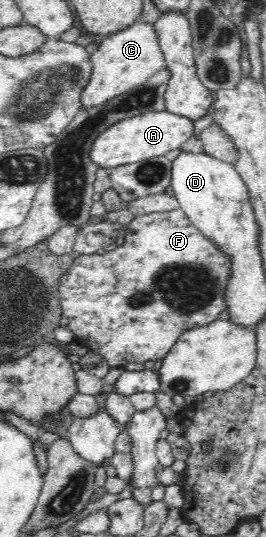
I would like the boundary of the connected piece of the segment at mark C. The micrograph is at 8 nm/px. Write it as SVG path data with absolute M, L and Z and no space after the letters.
M140 19L120 31L102 37L96 52L89 55L89 62L91 63L89 76L77 95L79 111L104 105L124 92L139 88L148 77L158 69L163 69L165 65L151 23Z

